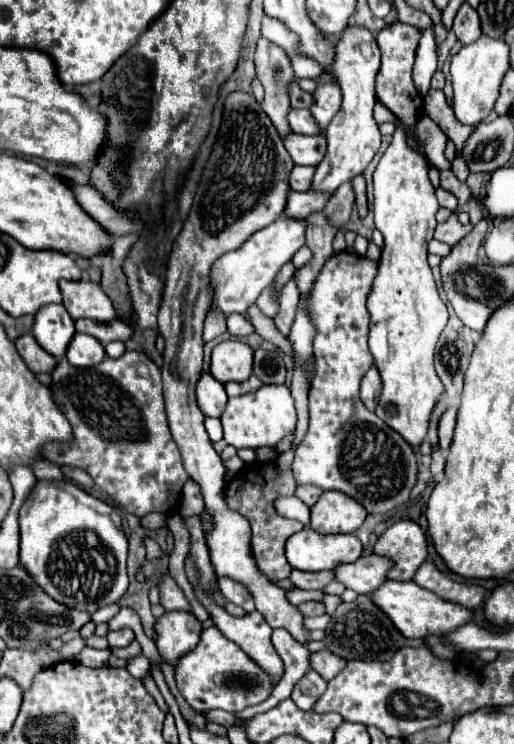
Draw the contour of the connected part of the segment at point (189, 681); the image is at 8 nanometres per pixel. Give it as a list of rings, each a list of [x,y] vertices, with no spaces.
[[[216,626],[204,628],[198,646],[180,658],[176,666],[176,684],[186,702],[196,710],[220,708],[226,712],[242,712],[248,706],[264,702],[276,682],[266,674],[238,644],[230,642]]]

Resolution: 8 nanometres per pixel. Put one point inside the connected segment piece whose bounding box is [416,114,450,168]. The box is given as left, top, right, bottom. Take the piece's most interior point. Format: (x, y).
(434, 140)

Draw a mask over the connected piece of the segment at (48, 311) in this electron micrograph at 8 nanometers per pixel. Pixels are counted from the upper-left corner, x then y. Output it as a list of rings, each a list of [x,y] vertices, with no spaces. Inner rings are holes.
[[[62,304],[42,306],[36,314],[32,334],[48,354],[62,358],[74,338],[74,320]]]

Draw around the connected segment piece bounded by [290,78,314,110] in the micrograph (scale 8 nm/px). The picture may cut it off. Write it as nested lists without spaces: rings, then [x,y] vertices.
[[[294,78],[294,82],[290,82],[290,104],[292,108],[310,108],[312,106],[312,94],[310,92],[304,92],[300,86],[298,86],[298,80]]]

